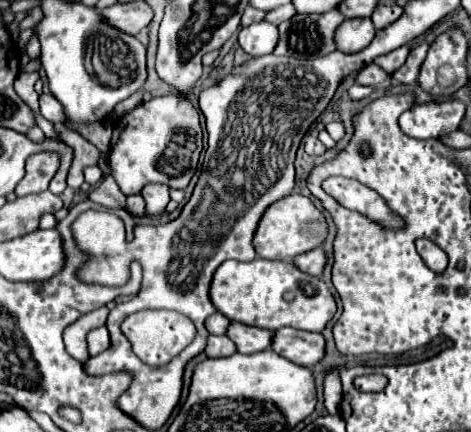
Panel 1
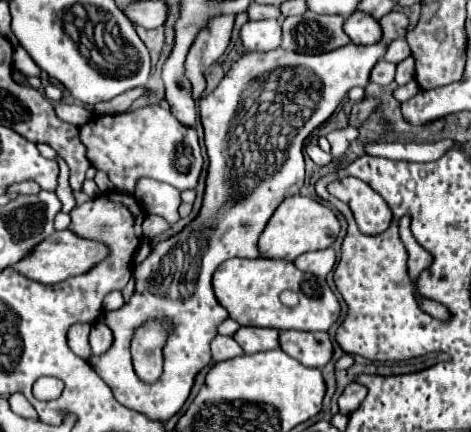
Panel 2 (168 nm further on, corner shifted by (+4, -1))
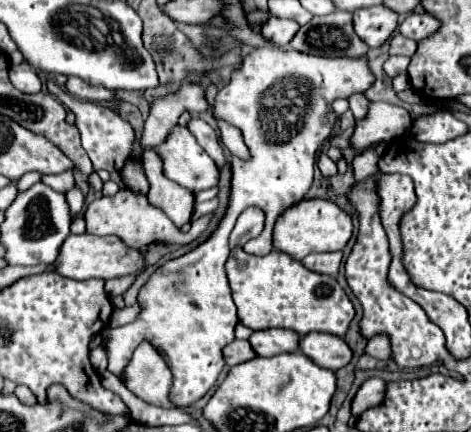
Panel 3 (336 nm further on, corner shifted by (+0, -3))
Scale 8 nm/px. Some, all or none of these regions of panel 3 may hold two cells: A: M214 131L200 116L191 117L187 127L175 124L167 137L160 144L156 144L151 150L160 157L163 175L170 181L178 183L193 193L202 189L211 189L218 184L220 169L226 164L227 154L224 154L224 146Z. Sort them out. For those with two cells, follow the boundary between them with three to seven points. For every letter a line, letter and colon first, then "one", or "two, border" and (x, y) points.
A: two, border (187, 127), (187, 130), (198, 144), (220, 168)

